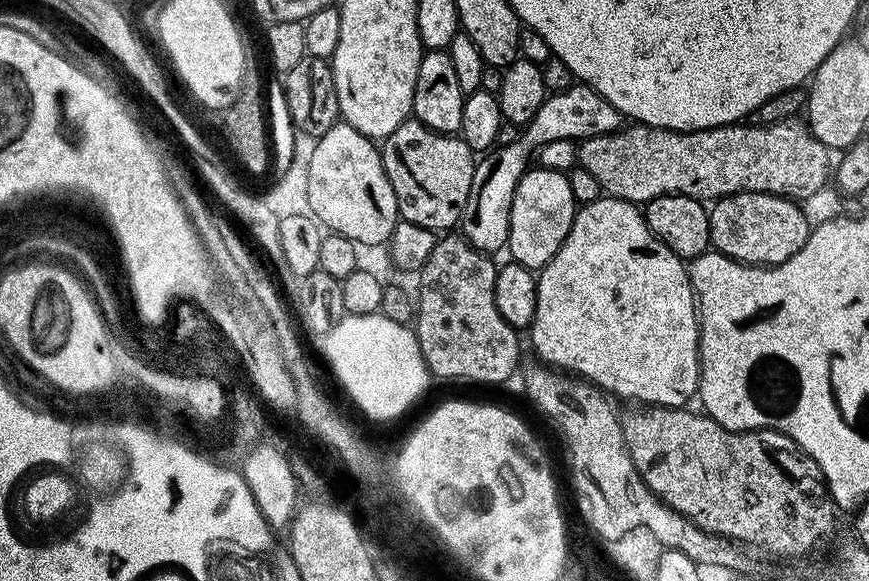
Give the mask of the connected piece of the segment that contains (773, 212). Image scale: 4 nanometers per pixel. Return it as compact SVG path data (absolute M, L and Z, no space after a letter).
M736 192L733 196L722 196L708 213L711 247L741 264L771 266L786 262L806 246L810 231L808 216L800 208L803 207L797 201L769 192Z

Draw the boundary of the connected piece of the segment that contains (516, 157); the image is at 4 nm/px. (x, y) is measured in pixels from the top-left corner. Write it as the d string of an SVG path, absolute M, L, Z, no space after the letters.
M576 82L571 88L551 93L544 99L541 108L534 114L532 120L521 131L524 133L521 134L520 140L506 145L505 148L497 147L489 151L477 163L474 182L470 186L470 198L466 202L462 221L464 239L480 252L489 254L496 254L499 248L503 249L507 245L512 224L510 210L514 202L516 187L530 167L527 160L531 158L535 148L540 148L543 144L556 144L559 140L583 142L595 136L619 132L621 127L620 111L610 106L610 102L602 98L602 94L598 94L587 84Z

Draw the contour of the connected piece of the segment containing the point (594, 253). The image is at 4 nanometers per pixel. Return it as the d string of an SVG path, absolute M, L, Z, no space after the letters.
M607 194L601 195L600 199L585 203L583 207L577 211L576 217L572 219L572 225L568 231L568 237L562 242L562 246L554 254L554 258L549 264L544 265L539 269L538 279L536 282L536 317L532 319L530 325L530 333L532 332L532 344L536 347L536 352L543 363L557 369L563 370L569 374L575 374L577 377L583 378L596 385L597 388L603 390L605 393L611 394L613 397L621 396L624 400L636 400L632 402L639 402L644 406L659 406L662 408L682 408L689 402L688 396L695 397L700 387L700 318L698 315L698 305L696 303L696 292L692 288L692 280L688 276L688 270L685 261L680 257L674 255L661 240L656 237L650 230L650 226L644 220L643 211L637 205L631 204L629 200L619 200L617 196L610 196Z

